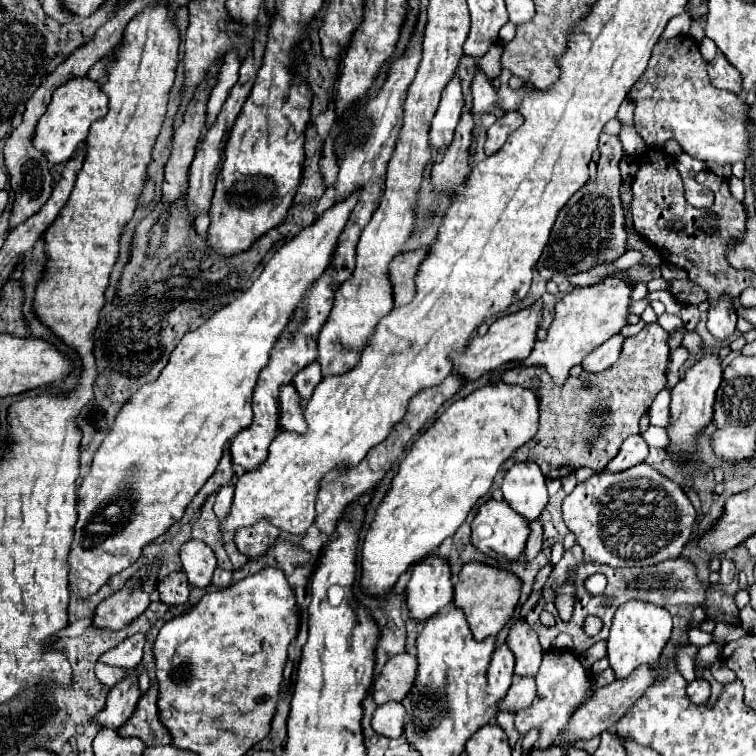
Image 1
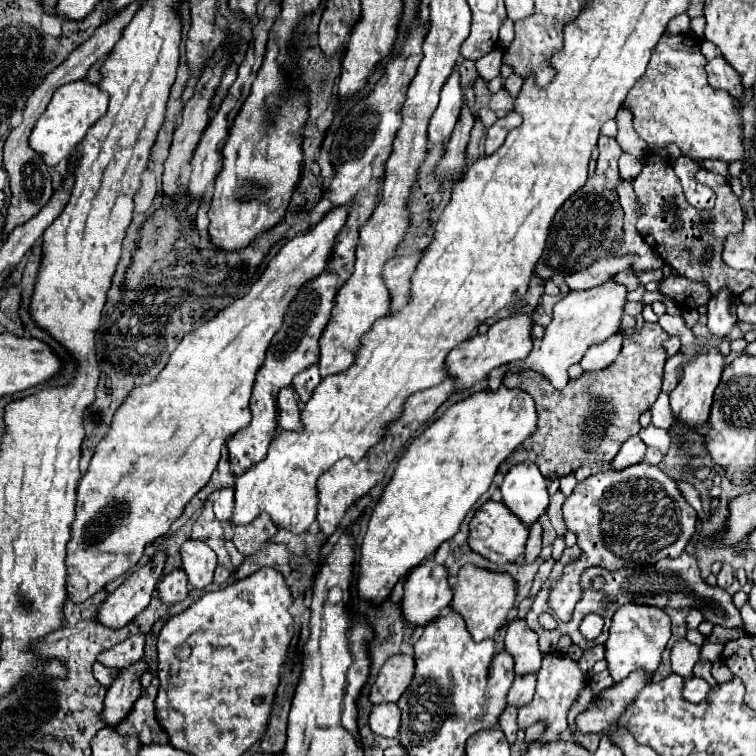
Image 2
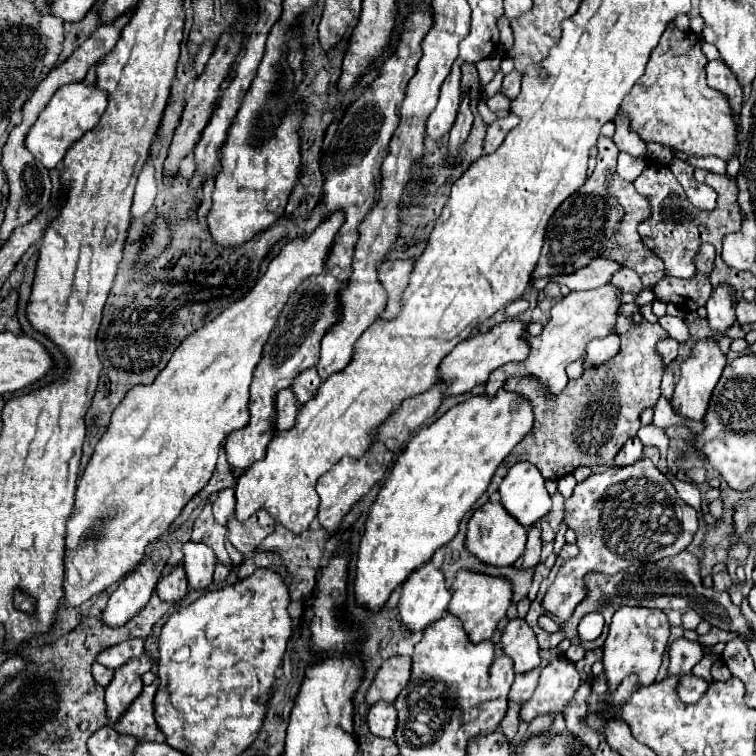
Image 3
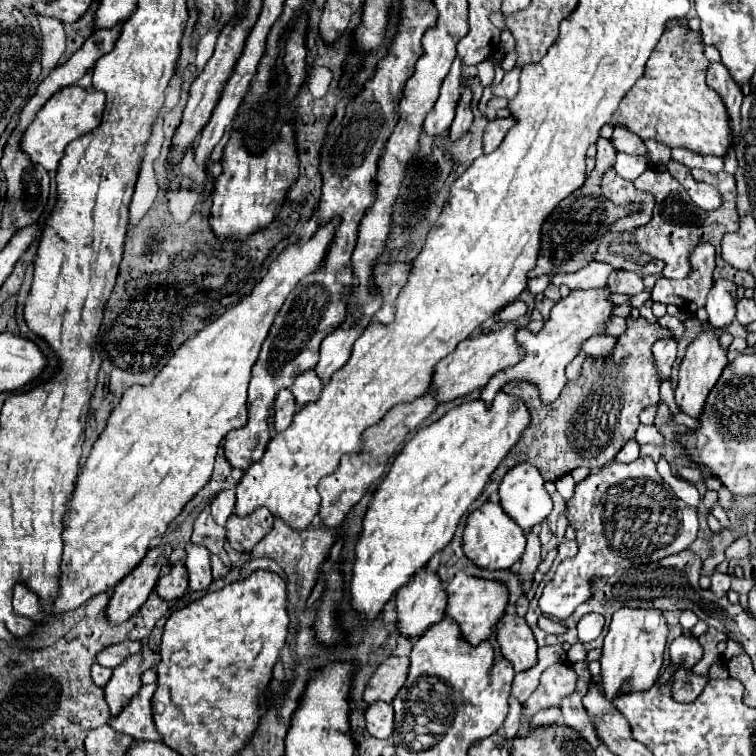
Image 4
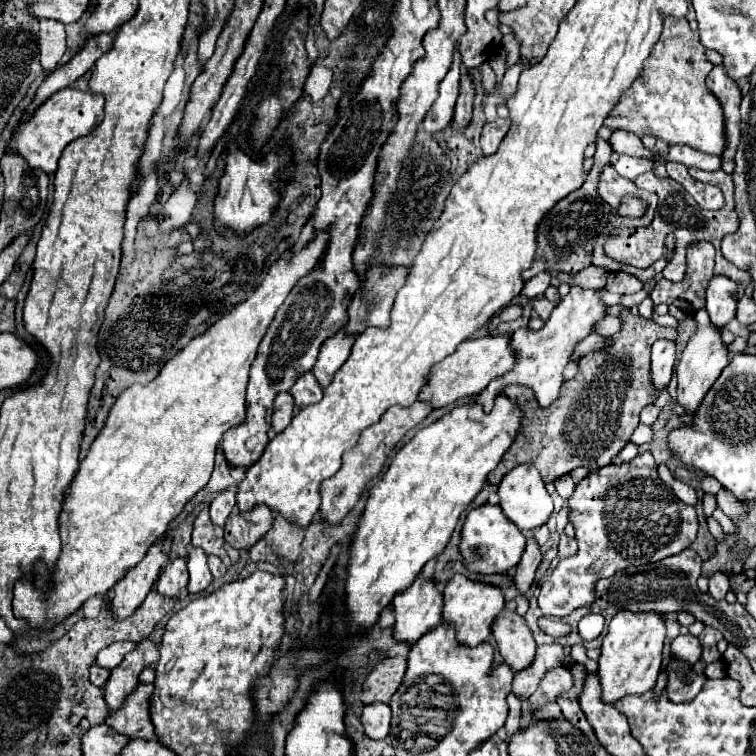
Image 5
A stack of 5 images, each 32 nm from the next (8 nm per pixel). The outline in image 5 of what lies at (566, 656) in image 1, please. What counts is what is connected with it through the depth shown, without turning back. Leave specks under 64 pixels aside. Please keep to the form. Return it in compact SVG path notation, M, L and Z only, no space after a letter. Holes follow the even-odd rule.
M566 666L560 668L552 668L552 672L548 672L544 676L544 680L540 682L538 690L530 696L530 704L534 704L534 708L546 704L546 702L556 702L556 696L564 690L572 688L572 674Z

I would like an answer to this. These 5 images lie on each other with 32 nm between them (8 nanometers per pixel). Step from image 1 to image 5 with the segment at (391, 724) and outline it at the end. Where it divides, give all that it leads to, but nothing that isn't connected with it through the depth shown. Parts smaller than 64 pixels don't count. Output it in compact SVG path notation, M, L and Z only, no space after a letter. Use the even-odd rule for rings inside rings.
M372 702L362 708L360 722L364 724L364 734L372 740L384 740L390 726L390 708L382 702Z

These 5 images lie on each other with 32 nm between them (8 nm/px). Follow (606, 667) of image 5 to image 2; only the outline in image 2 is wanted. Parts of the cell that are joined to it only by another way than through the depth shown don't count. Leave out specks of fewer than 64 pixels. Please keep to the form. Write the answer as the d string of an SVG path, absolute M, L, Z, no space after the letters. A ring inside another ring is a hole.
M624 604L616 610L610 624L610 636L604 642L606 664L612 682L618 684L634 670L644 670L648 678L654 676L660 656L670 640L670 618L662 608L644 608L642 604Z

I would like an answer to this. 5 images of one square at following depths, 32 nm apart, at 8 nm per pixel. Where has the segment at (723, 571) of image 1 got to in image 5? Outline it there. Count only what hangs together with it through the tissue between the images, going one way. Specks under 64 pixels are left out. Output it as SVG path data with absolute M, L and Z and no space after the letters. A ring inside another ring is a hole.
M714 574L714 576L710 578L708 594L710 594L712 598L722 600L728 590L730 590L730 582L728 582L728 576L726 576L726 574Z

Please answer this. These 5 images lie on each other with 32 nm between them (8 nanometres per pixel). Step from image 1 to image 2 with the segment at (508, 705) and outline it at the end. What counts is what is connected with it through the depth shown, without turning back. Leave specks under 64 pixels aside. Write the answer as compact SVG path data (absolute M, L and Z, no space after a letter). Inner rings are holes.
M536 672L516 676L512 682L512 688L508 692L508 704L516 706L516 708L528 704L534 696L534 688L536 688Z

